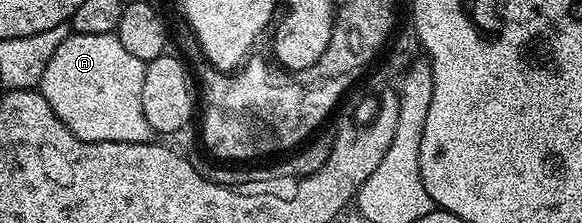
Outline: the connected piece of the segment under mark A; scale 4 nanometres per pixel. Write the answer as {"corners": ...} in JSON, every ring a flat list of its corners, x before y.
{"corners":[[70,34,68,39,63,41,63,45,59,45,59,49,55,49,55,57,51,57,51,61,47,65,47,73,43,73,41,78,40,93,49,103,51,109,59,117,59,121,63,121,63,125,67,125,67,129,71,129,71,133,75,133,75,137,79,137,88,143,102,143,103,141,115,141,116,143,152,143,155,139,155,133,151,129,151,125,147,125,147,121,143,117,143,77,145,76,146,60,134,57,132,53,127,53,127,49,123,49,123,41,119,41,116,34,111,35,78,35]]}

